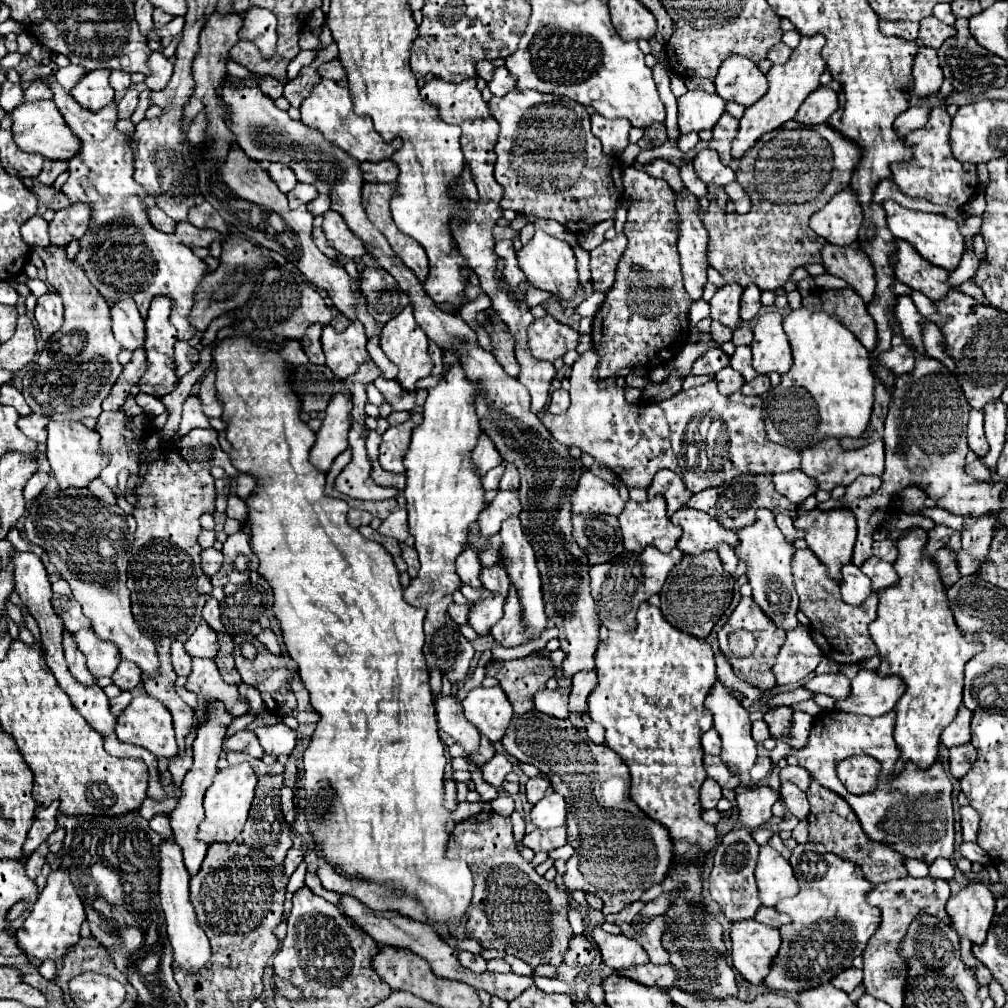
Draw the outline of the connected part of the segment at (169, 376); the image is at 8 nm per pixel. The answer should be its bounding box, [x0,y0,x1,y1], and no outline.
[138,296,178,396]

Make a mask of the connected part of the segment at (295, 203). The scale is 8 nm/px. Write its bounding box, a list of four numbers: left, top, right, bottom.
[288,182,318,208]

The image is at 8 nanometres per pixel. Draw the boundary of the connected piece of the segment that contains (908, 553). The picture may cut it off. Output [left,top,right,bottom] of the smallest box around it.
[870,528,982,780]

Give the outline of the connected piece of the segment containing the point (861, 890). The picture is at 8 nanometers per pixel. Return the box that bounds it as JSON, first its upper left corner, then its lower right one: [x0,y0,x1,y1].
[764,842,880,994]

